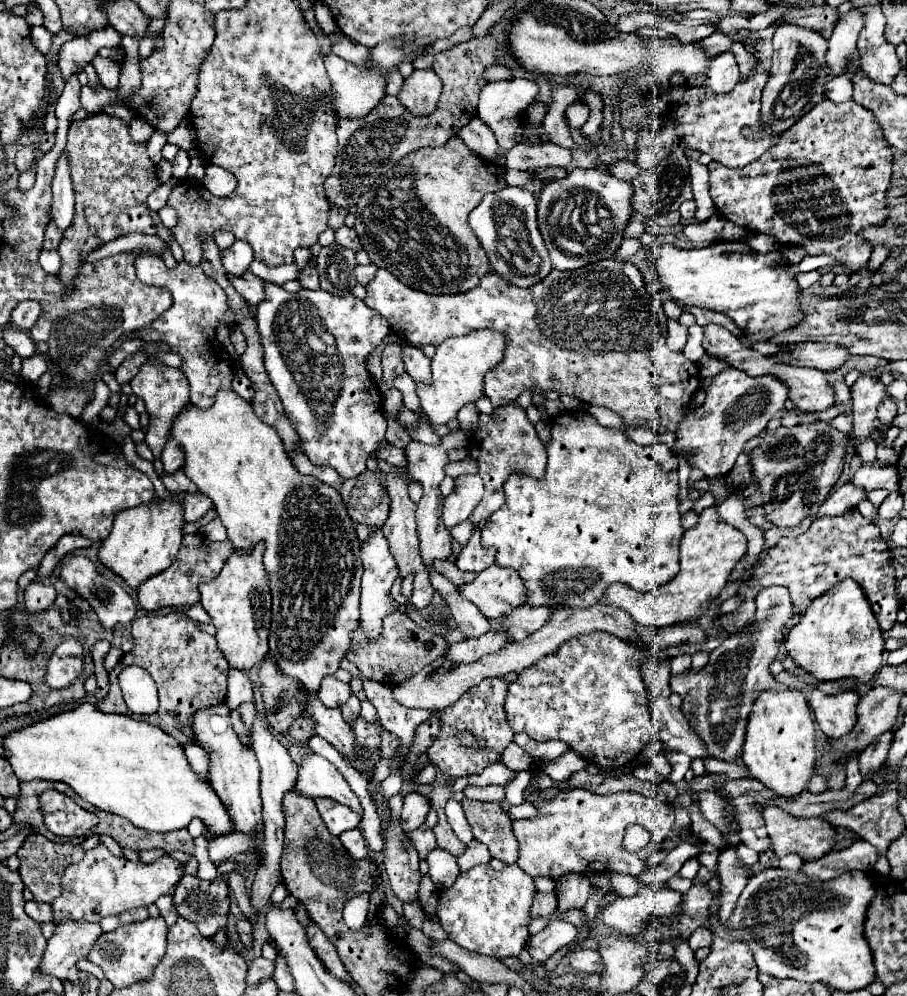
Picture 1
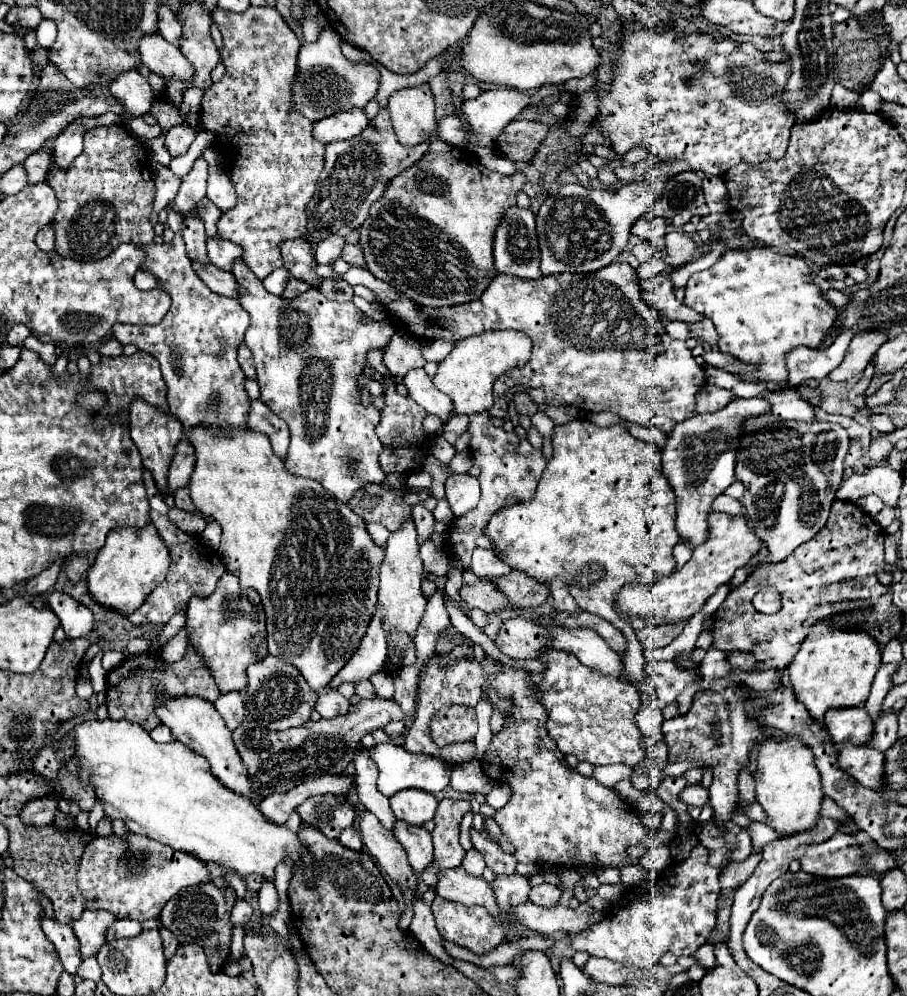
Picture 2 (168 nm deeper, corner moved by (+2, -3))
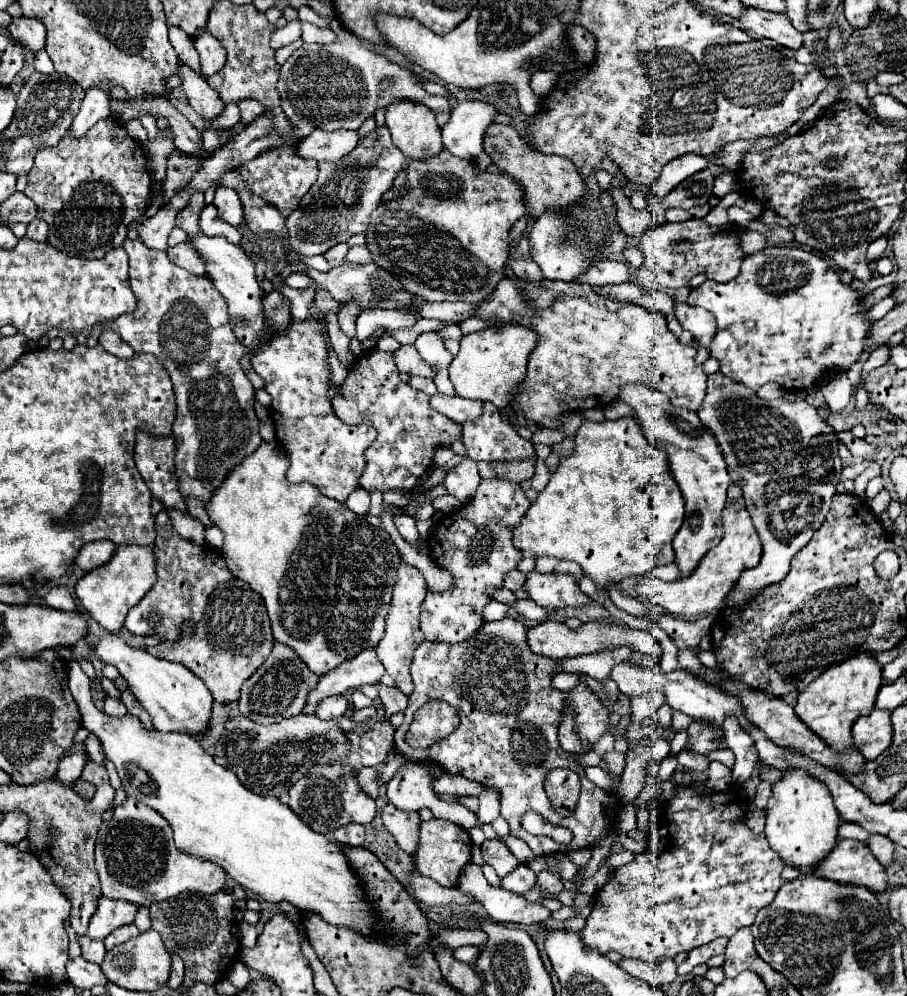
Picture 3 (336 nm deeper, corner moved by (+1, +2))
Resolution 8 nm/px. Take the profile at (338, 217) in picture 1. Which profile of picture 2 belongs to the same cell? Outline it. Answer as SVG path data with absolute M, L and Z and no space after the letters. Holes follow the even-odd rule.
M331 235L329 239L321 241L321 243L315 247L315 259L317 259L317 263L321 263L321 265L331 265L335 259L341 257L343 245L345 245L345 241L343 241L343 237L339 237L339 235Z

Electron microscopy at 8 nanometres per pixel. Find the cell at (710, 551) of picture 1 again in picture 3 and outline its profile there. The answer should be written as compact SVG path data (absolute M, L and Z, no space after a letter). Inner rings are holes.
M730 502L726 504L722 512L722 526L724 526L724 538L716 548L712 548L702 560L700 566L688 578L680 578L674 582L664 582L656 576L644 576L640 584L636 586L636 592L662 606L666 612L680 616L680 618L694 618L694 616L708 616L708 614L718 614L724 608L724 598L728 590L736 584L736 578L740 578L740 572L746 568L752 568L760 562L762 554L762 544L756 534L756 528L752 526L748 510L738 504Z

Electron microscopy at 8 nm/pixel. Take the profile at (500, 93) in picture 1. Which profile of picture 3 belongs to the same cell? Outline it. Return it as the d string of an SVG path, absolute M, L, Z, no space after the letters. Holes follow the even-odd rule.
M480 100L454 104L452 116L442 128L444 148L458 158L478 158L484 152L484 134L496 114L494 104Z

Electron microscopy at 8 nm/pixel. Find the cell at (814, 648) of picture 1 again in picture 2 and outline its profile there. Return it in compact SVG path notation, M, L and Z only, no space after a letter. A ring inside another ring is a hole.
M817 623L813 625L811 635L805 639L799 653L793 657L789 675L797 699L805 705L809 715L821 727L825 727L823 717L829 709L865 705L879 667L881 667L879 645L867 633L857 631L849 633L839 631L829 623Z

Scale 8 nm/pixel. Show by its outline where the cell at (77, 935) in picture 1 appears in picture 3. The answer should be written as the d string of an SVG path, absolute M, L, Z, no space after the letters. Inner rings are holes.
M100 898L98 908L94 916L90 918L86 936L92 940L104 940L110 932L114 932L118 926L134 922L138 906L124 902L124 900L112 900L112 898Z

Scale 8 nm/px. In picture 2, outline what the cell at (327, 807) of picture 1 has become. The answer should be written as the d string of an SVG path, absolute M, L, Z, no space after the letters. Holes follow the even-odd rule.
M337 795L309 797L297 807L297 813L305 825L319 829L329 839L337 839L339 833L355 821L353 803Z

